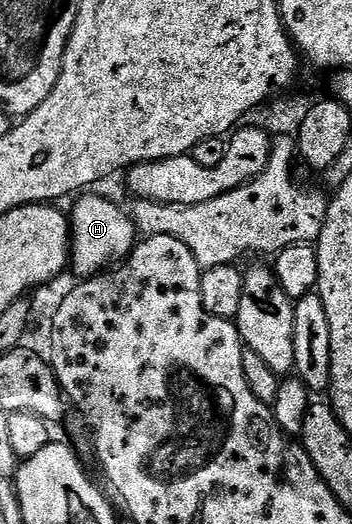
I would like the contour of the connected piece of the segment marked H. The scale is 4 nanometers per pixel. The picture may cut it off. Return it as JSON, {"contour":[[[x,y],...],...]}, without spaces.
{"contour":[[[93,193],[82,194],[71,210],[71,271],[81,275],[77,277],[92,277],[124,260],[139,239],[137,226],[126,208],[124,211],[101,195],[89,194]]]}

